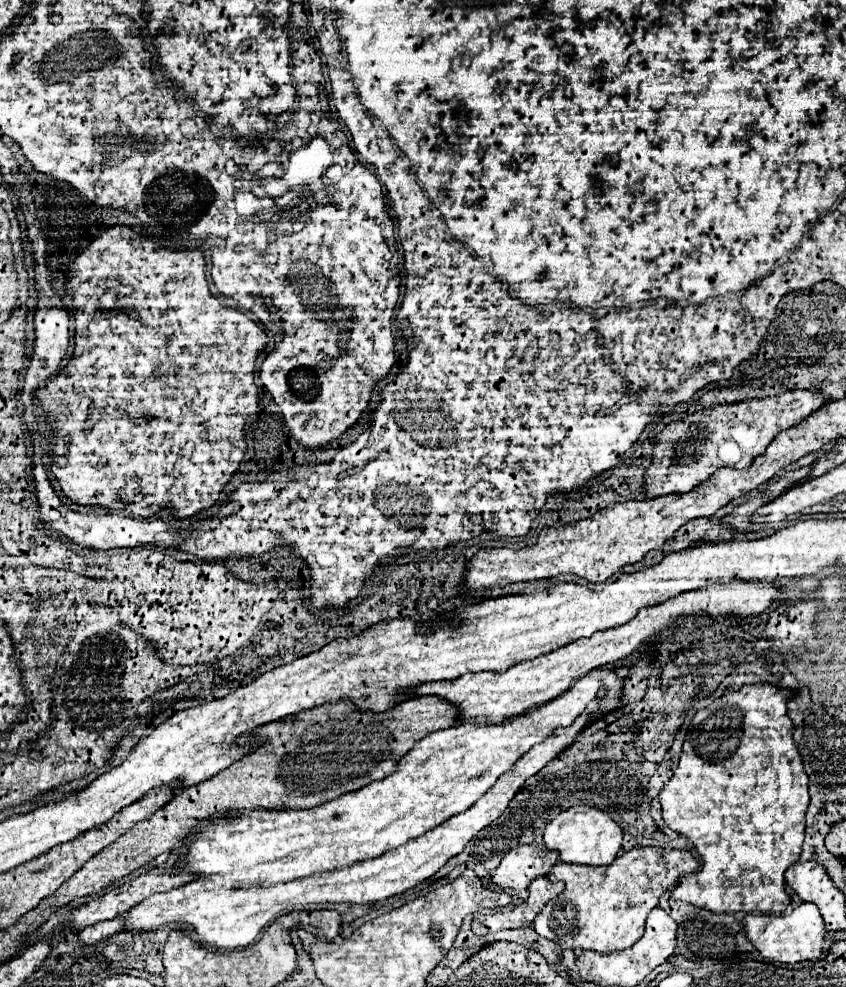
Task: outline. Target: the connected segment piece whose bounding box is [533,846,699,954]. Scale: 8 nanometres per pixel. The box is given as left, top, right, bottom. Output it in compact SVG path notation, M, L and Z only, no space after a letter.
M637 846L623 852L609 866L575 866L557 862L547 874L551 882L565 882L565 892L547 902L535 918L533 928L539 936L561 944L563 948L581 948L595 952L619 952L631 948L645 932L647 914L659 904L663 892L671 890L677 880L699 868L687 850L665 850Z

